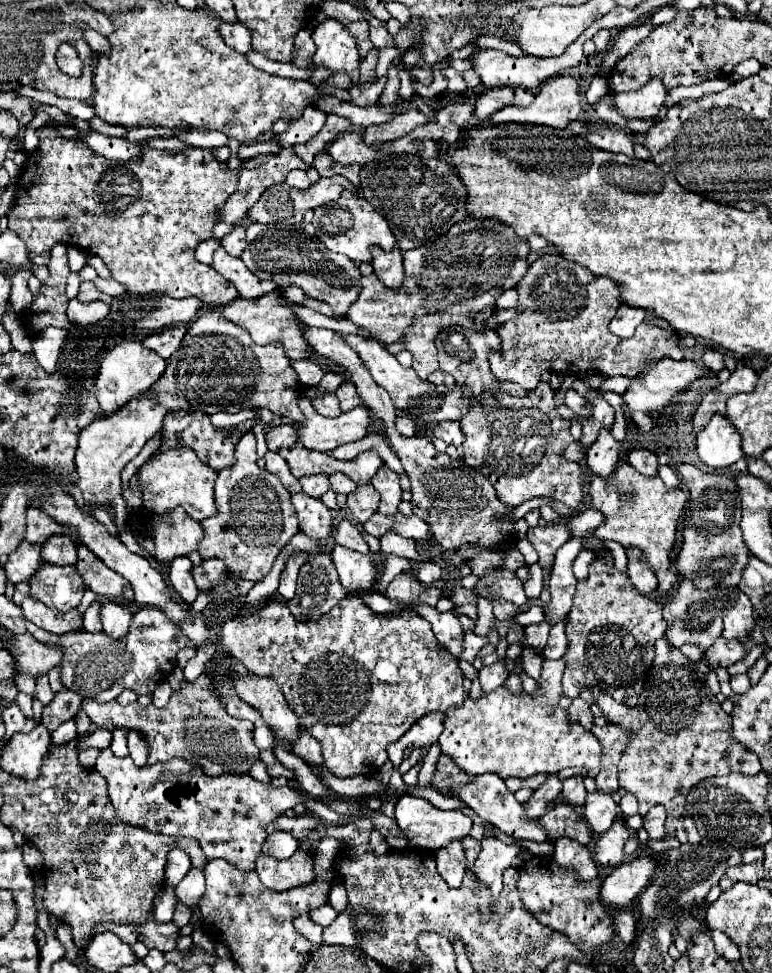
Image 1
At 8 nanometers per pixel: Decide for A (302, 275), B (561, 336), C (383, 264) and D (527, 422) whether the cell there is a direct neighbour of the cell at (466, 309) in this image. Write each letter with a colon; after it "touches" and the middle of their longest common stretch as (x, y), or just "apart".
A: touches (357, 297)
B: touches (523, 275)
C: touches (386, 285)
D: touches (447, 327)

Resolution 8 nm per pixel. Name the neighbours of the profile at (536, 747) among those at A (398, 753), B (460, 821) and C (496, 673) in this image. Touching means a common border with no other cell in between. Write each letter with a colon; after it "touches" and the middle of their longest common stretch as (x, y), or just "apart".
A: touches (442, 729)
B: apart
C: touches (493, 689)

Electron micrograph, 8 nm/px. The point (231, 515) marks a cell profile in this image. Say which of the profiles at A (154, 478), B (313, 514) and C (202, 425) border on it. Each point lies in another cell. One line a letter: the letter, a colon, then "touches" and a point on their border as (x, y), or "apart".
A: touches (214, 500)
B: touches (295, 512)
C: touches (235, 451)

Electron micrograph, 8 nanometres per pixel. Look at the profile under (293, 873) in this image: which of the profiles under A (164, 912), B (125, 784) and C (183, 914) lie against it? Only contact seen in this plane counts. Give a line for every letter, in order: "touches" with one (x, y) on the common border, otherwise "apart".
A: apart
B: touches (255, 862)
C: apart

